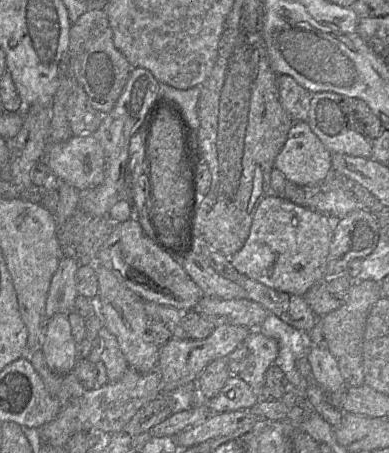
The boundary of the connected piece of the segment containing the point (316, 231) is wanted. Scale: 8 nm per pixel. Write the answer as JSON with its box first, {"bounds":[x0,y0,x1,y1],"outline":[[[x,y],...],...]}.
{"bounds":[229,194,333,296],"outline":[[[269,194],[258,206],[246,243],[229,259],[241,274],[275,290],[304,296],[325,277],[333,227],[327,215]]]}

